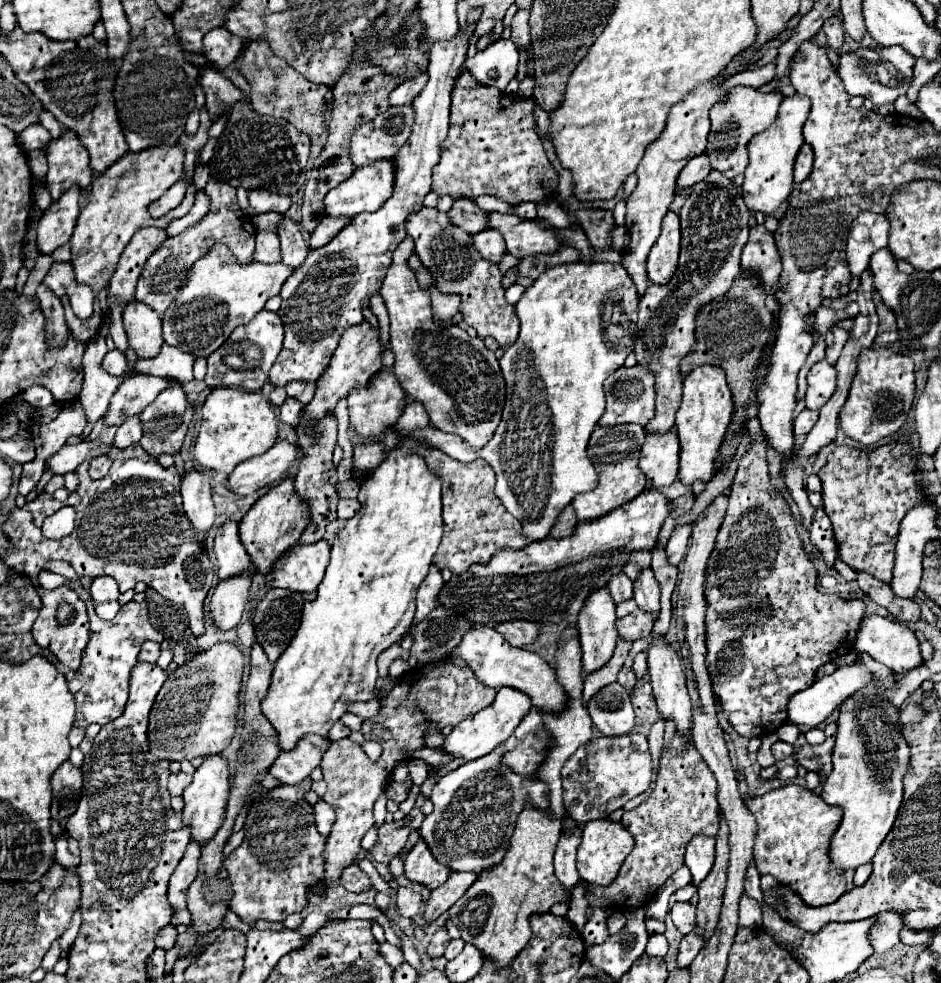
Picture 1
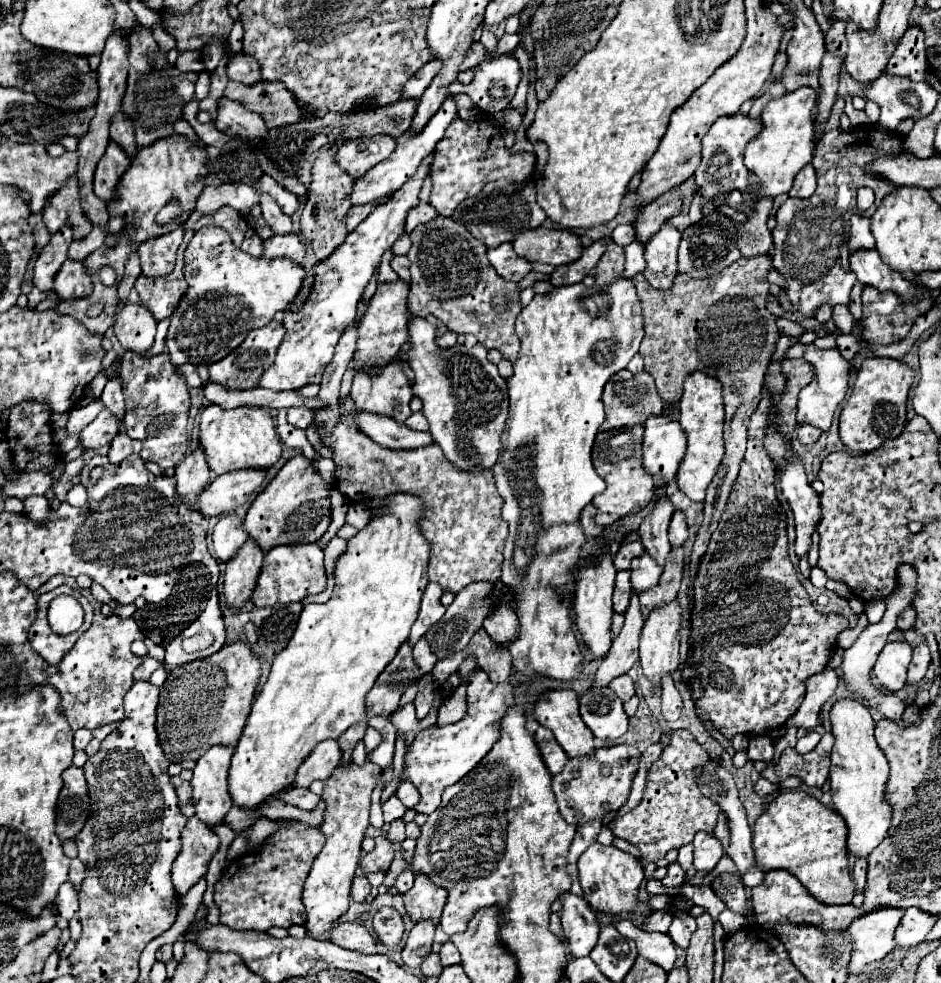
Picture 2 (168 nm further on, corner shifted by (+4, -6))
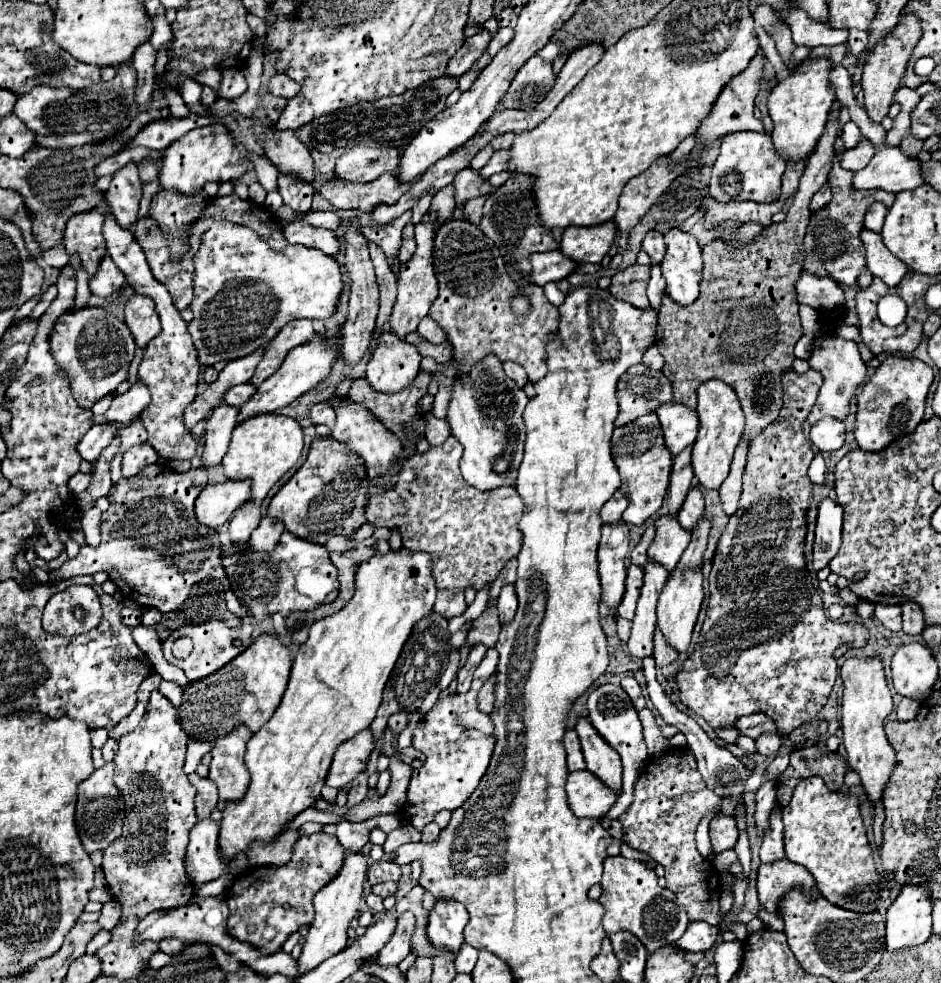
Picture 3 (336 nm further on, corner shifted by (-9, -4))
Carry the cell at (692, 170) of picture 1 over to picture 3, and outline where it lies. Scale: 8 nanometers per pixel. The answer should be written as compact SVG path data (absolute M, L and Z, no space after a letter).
M650 230L642 242L642 248L648 252L648 256L652 258L652 262L662 262L662 256L666 252L666 244L664 244L664 234L658 230Z

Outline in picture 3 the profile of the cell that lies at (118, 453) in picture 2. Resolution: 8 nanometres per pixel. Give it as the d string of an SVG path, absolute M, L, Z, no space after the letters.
M138 444L132 446L130 450L124 452L124 460L122 460L122 476L132 476L136 472L140 472L144 466L158 462L158 454L150 444Z

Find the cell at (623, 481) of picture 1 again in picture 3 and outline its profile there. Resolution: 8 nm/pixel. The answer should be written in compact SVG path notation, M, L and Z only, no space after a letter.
M652 412L634 420L630 426L616 428L612 436L612 456L620 478L626 478L626 482L620 486L620 492L628 498L628 508L624 510L622 520L626 524L644 524L662 506L672 470L672 454L664 446L658 416Z

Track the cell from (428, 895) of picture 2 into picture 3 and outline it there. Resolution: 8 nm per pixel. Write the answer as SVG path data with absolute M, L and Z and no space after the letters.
M436 900L428 918L428 940L436 948L448 948L458 952L464 942L462 930L468 922L468 912L458 900Z

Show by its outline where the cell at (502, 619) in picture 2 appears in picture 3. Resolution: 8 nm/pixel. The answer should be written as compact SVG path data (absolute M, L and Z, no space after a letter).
M508 586L504 588L504 592L500 592L500 598L498 598L498 616L502 626L508 626L514 620L516 608L518 608L518 600L516 600L514 586Z

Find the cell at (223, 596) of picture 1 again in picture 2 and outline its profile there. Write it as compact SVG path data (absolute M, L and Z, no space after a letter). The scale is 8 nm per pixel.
M249 538L235 554L235 558L231 558L231 562L227 562L227 570L223 576L223 592L227 602L239 610L251 596L255 584L257 584L257 576L261 572L261 562L263 562L263 550L257 546L257 542L253 538Z

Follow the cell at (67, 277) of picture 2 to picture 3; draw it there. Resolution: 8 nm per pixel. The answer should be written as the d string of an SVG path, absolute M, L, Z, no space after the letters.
M106 254L96 270L96 274L88 280L88 286L90 286L90 292L94 296L112 296L114 292L118 292L120 288L126 286L126 278L124 274L116 268L116 264L112 262L112 258Z

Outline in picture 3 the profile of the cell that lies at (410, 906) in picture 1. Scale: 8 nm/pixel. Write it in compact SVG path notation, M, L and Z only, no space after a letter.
M402 912L398 916L398 924L396 924L392 938L378 954L380 964L400 964L400 960L404 960L408 956L410 938L414 934L414 922L416 922L416 918L412 912Z

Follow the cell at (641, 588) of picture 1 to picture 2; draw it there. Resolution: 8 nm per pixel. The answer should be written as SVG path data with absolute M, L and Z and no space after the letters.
M645 552L643 556L635 558L635 562L631 564L631 584L635 592L645 592L649 588L653 588L659 582L659 574L661 574L661 566Z

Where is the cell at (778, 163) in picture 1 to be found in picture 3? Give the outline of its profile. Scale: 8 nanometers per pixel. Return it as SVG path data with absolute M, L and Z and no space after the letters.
M806 58L798 72L792 72L784 82L778 82L776 88L770 92L768 98L768 114L774 122L772 140L776 154L786 164L796 164L808 160L808 156L814 152L818 138L824 132L824 124L828 120L828 112L832 106L834 88L828 80L828 72L832 68L832 62L826 58Z

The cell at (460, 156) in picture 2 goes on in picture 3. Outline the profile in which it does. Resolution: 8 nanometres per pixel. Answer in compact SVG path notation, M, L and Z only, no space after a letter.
M470 166L456 172L452 186L456 190L456 206L464 206L468 200L486 196L490 192L490 182L486 178L482 178L480 172L472 170Z

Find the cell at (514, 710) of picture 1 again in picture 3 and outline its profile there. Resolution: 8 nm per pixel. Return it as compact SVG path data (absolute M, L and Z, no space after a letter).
M492 648L484 654L482 662L478 664L472 680L472 688L466 694L446 696L444 700L436 702L434 708L424 716L424 728L414 730L412 746L424 754L424 764L414 770L410 786L408 786L408 800L402 808L402 814L408 822L422 830L428 822L434 820L434 814L440 810L456 810L468 796L476 790L480 778L484 776L490 756L494 752L494 724L490 714L478 710L478 692L484 682L492 676L492 666L498 666L498 652Z

